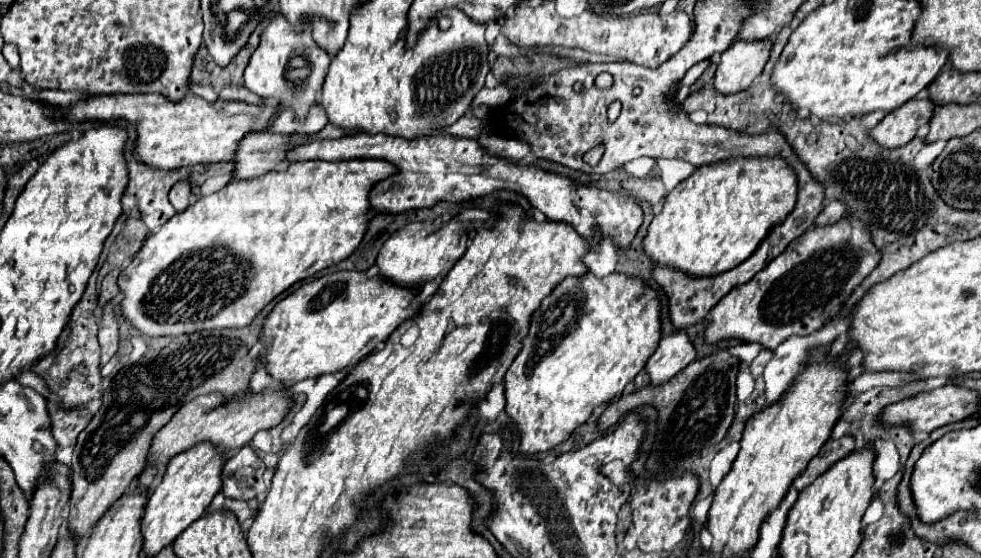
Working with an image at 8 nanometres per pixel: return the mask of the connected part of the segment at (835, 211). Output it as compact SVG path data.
M832 200L832 202L828 202L828 206L822 210L822 214L818 216L816 224L818 224L818 226L834 224L834 222L838 222L844 214L846 214L846 212L844 212L844 204L840 204L838 200L836 200L836 202Z

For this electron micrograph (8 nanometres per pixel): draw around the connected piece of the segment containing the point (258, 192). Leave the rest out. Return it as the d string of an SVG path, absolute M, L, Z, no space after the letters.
M306 160L260 178L232 180L222 190L202 196L182 214L170 218L158 234L146 238L132 264L120 274L118 286L124 296L124 318L150 336L250 324L292 284L346 260L360 246L372 210L368 208L368 192L384 176L392 176L392 164L384 164L384 160Z

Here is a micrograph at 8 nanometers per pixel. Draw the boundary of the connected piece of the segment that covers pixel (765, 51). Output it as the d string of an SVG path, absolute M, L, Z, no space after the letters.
M776 36L758 40L758 42L744 42L736 40L720 58L716 70L716 90L722 94L734 94L746 90L756 76L764 70Z

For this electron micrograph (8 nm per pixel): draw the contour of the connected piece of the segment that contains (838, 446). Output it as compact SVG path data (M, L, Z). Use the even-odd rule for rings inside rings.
M850 434L842 436L840 440L836 438L830 438L822 448L820 452L808 462L806 466L806 472L796 476L794 480L794 488L796 490L804 490L808 484L812 484L820 474L824 474L834 462L838 462L840 458L848 456L850 452L854 450L854 438Z

